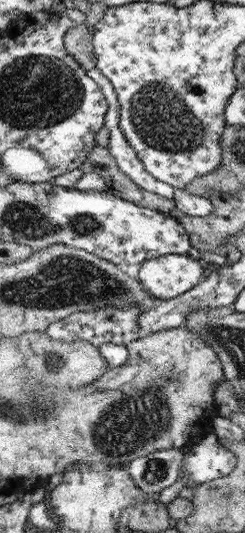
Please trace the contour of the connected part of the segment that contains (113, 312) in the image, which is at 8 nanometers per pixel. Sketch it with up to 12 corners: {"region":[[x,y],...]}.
{"region":[[99,308],[55,322],[49,336],[96,347],[144,337],[146,309]]}

